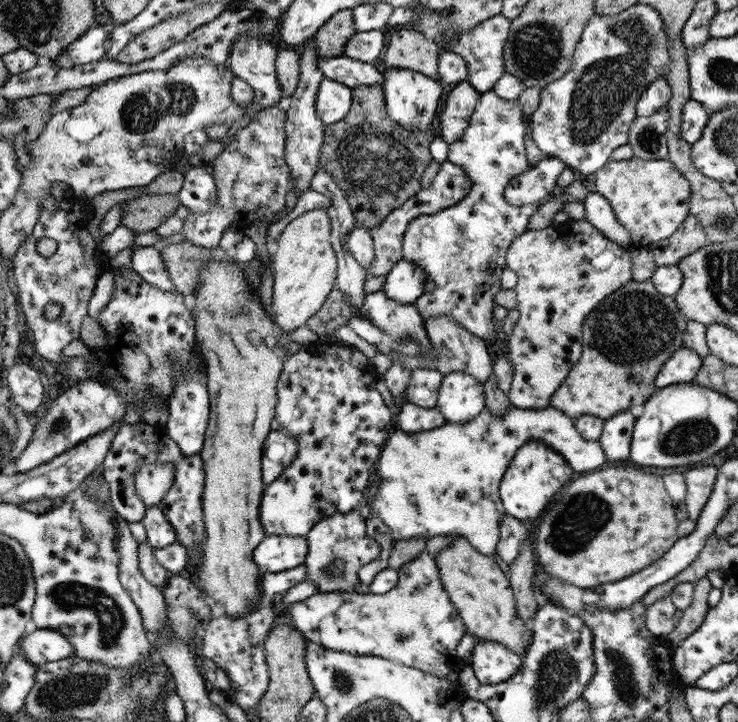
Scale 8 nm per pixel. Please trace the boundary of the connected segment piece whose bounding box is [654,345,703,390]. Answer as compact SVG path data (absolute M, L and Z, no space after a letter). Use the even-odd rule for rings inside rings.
M684 345L678 347L658 372L654 380L655 388L659 390L673 384L694 382L702 361L703 357L694 349Z

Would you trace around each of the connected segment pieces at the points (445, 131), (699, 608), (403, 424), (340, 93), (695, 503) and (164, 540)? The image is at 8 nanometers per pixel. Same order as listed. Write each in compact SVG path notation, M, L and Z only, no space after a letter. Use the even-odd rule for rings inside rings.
M467 80L454 85L449 92L446 107L440 116L440 137L449 145L466 131L470 117L480 101L480 95Z
M706 576L695 584L692 602L683 610L683 616L677 621L672 632L666 635L668 644L674 646L674 649L704 621L709 609L708 596L711 588L711 582Z
M402 401L398 414L398 428L407 433L418 433L434 430L444 426L447 420L435 408L422 408L412 402Z
M324 78L318 86L316 110L320 120L325 125L333 125L344 120L352 108L352 88L336 82L334 79Z
M711 465L696 466L692 470L686 470L684 473L686 481L686 498L684 503L689 518L696 521L704 505L708 502L710 494L712 494L719 470Z
M150 505L145 509L145 515L141 520L147 532L147 541L156 549L164 548L177 542L177 534L174 527L158 505Z

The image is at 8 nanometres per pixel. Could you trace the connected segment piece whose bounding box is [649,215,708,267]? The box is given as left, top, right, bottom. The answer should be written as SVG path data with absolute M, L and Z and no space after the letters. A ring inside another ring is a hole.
M689 215L675 234L650 246L657 267L678 265L681 259L708 244L708 238L698 220Z

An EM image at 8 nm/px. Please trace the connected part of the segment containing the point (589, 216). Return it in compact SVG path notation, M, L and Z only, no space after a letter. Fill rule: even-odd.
M588 193L585 199L586 213L584 219L590 222L604 237L616 244L628 248L630 236L614 217L611 205L598 193Z

